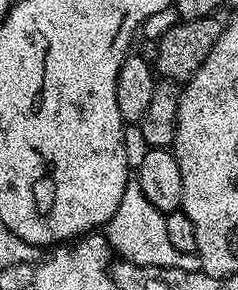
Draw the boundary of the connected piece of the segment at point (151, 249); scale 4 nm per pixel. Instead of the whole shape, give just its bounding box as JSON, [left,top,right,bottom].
[106,189,202,272]

